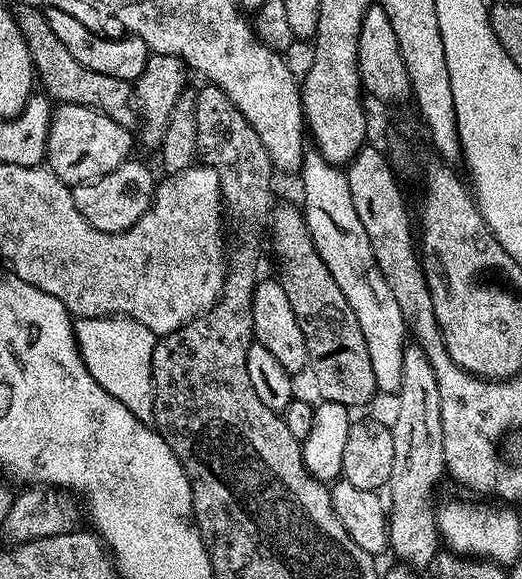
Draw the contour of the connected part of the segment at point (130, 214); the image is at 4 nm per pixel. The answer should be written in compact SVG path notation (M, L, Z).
M137 159L123 161L114 171L93 181L71 186L74 207L82 214L82 219L103 233L125 233L152 206L152 195L157 182L152 181L152 173Z

